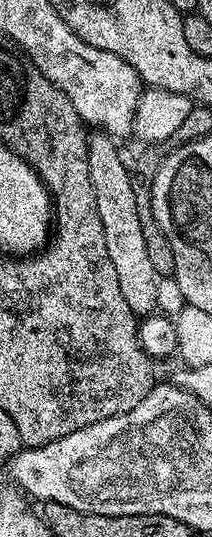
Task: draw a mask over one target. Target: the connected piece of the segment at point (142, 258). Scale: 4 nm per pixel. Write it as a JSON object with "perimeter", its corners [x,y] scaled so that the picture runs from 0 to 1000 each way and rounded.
{"perimeter":[[[429,248],[415,257],[415,328],[453,365],[453,395],[472,395],[472,417],[491,417],[509,484],[528,484],[528,499],[547,499],[547,521],[566,521],[566,546],[585,549],[632,587],[708,588],[745,577],[736,536],[755,512],[736,499],[717,499],[717,482],[698,479],[698,462],[679,454],[679,425],[660,425],[660,395],[642,387],[642,339],[623,324],[613,333],[557,272],[561,266],[514,250]]]}

